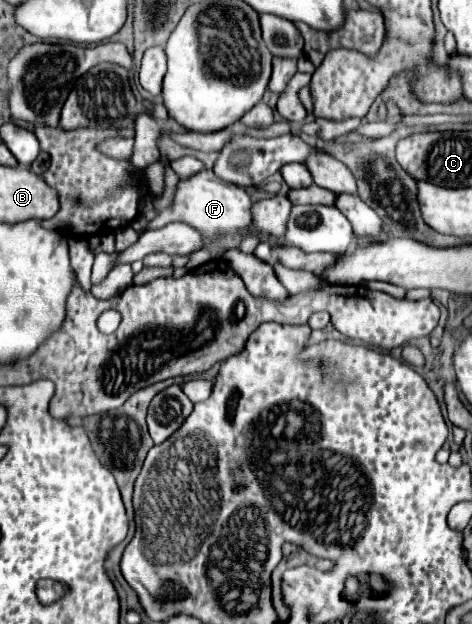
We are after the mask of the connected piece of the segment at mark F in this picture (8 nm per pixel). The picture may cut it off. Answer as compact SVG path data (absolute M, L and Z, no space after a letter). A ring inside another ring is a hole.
M202 170L202 172L198 172L190 178L184 178L176 184L172 204L164 212L160 212L152 222L149 222L146 230L162 228L170 222L190 224L192 228L198 228L204 234L204 238L208 242L206 248L212 252L212 256L220 258L224 250L238 248L238 244L242 240L240 230L244 230L252 224L250 206L252 206L252 200L246 194L246 190L220 180L212 170ZM220 232L224 234L224 238L220 238L218 242L212 242L212 236L220 234Z

